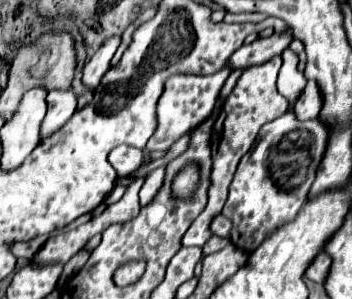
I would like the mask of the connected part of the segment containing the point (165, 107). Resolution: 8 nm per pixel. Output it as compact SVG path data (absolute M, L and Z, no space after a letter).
M230 67L220 69L214 75L174 75L166 81L166 89L158 101L158 127L154 131L154 135L148 139L146 143L146 151L166 151L172 143L176 143L182 135L190 133L192 129L196 129L214 109L220 87L224 85L226 77L230 75Z

